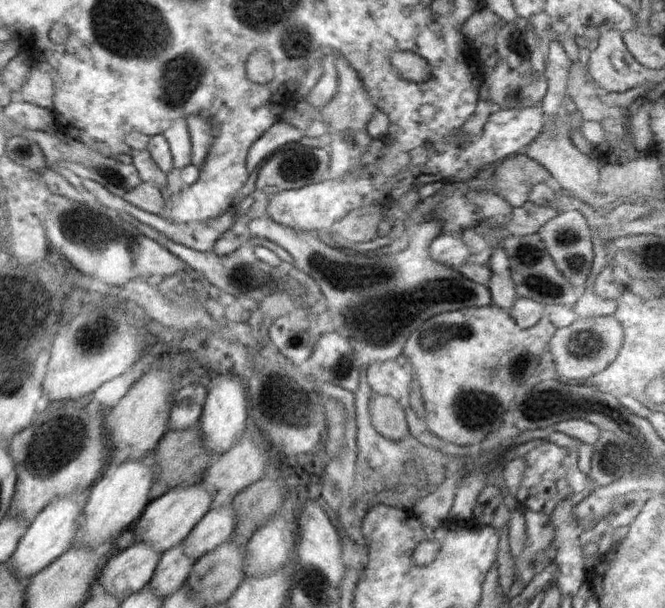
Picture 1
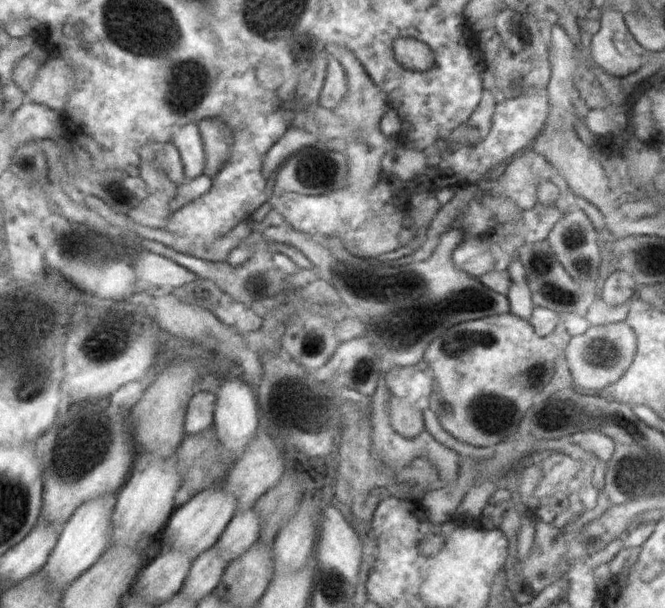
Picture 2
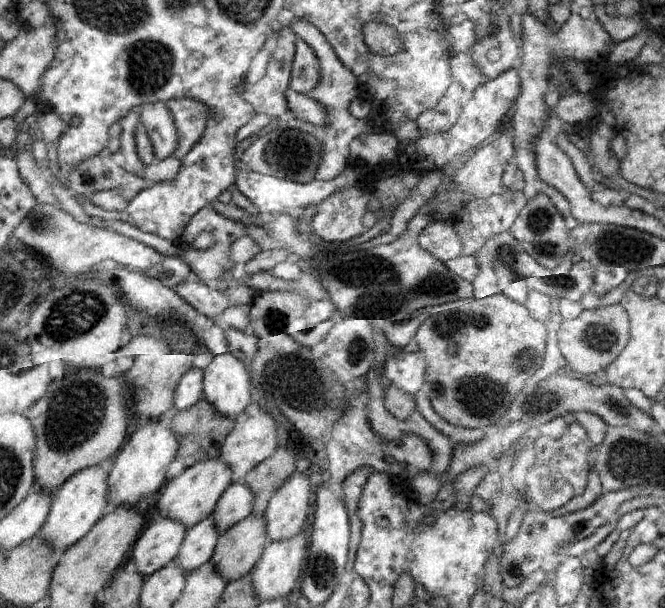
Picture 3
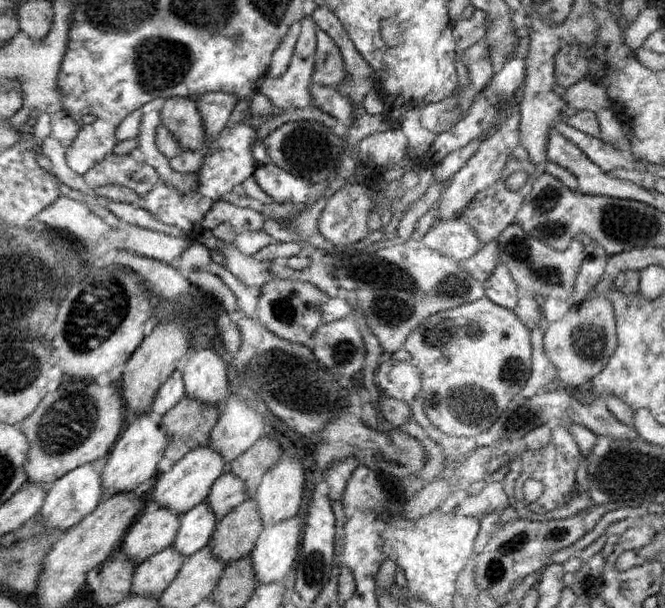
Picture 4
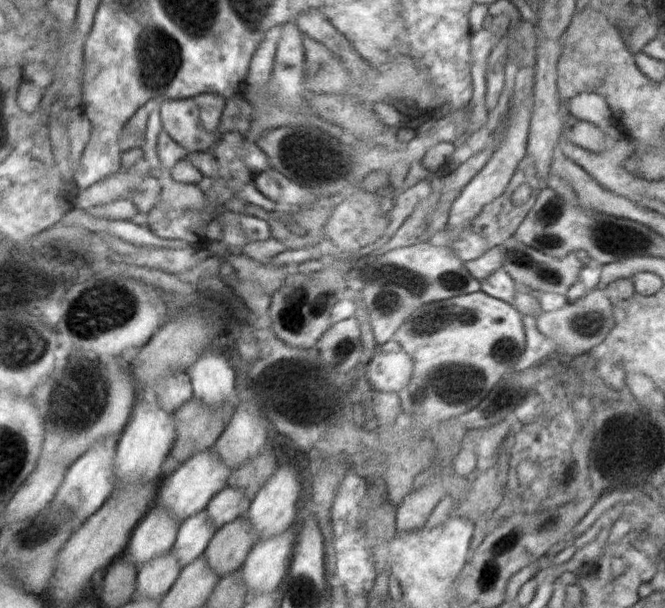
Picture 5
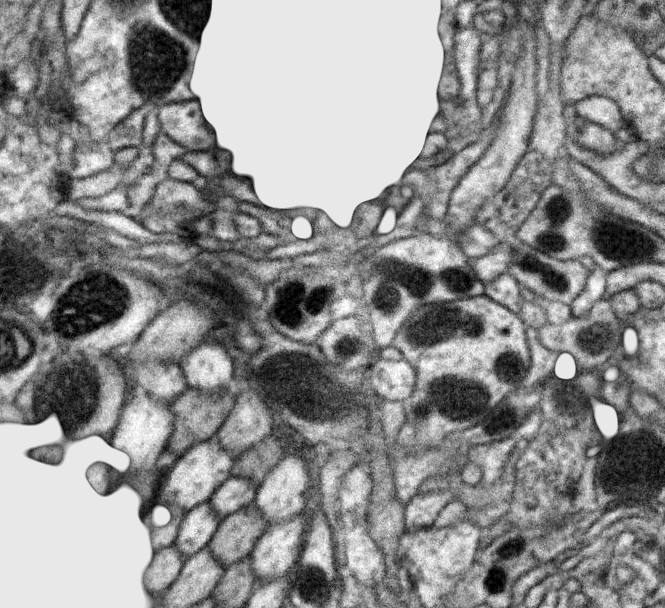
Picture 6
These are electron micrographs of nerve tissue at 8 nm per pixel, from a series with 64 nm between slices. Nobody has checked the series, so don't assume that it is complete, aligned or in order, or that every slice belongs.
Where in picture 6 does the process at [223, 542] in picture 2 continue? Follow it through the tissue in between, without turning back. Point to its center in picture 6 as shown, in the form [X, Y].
[239, 492]

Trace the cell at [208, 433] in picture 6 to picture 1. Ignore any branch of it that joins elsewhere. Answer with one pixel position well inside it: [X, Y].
[180, 461]

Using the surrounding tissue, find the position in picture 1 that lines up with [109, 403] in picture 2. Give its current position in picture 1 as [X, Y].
[91, 400]

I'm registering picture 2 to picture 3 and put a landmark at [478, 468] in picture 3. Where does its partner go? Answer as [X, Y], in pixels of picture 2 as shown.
[488, 486]

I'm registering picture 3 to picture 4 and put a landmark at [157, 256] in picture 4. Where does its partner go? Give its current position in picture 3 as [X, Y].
[139, 265]

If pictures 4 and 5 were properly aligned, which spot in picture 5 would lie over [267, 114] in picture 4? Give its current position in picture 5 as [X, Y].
[255, 120]

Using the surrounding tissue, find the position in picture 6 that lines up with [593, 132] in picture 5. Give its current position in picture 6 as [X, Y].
[602, 134]

